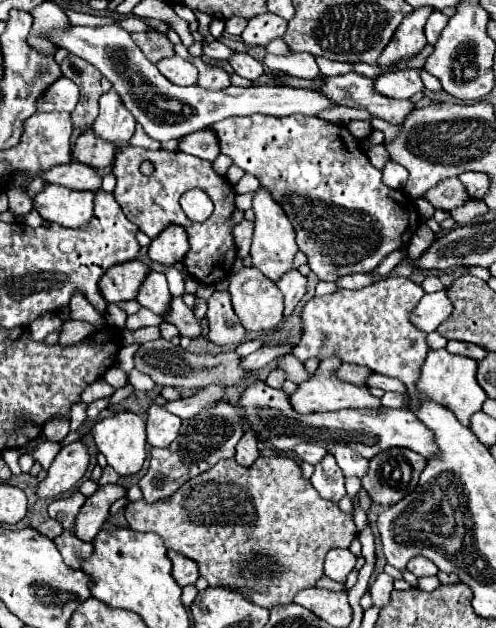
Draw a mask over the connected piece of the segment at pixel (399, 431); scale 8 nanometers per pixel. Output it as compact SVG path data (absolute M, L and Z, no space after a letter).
M255 380L245 390L239 404L241 410L247 414L247 420L257 430L259 440L273 442L281 452L293 450L301 442L313 442L321 444L327 450L331 450L337 444L347 444L367 460L389 448L409 448L425 456L425 460L439 456L433 432L409 408L379 408L379 410L357 408L323 414L299 414L293 410L293 406L289 404L289 396L283 390L269 388L261 380Z

